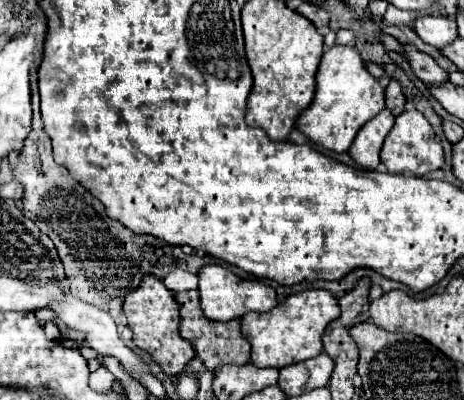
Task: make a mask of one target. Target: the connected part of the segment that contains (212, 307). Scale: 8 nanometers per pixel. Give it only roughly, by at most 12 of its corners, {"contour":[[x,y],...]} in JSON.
{"contour":[[207,263],[201,309],[231,321],[277,305],[271,287]]}

